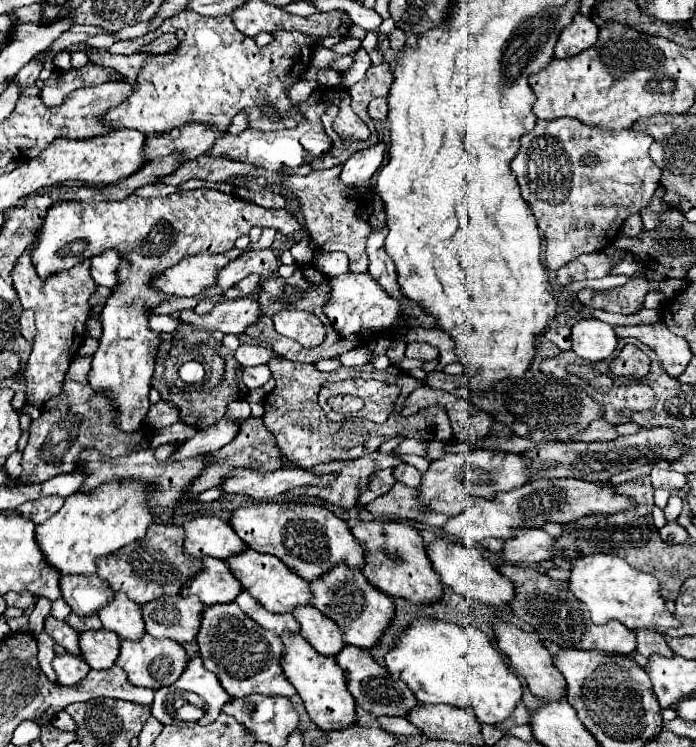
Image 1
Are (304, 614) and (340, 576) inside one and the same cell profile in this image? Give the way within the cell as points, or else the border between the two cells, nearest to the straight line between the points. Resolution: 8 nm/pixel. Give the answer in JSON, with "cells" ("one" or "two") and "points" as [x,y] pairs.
{"cells":"two","points":[[311,605],[339,626],[343,631],[346,645]]}

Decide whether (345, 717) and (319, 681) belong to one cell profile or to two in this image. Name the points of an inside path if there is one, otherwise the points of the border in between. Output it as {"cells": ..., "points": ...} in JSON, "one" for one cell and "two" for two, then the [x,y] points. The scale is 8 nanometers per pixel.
{"cells":"one","points":[[337,695]]}

